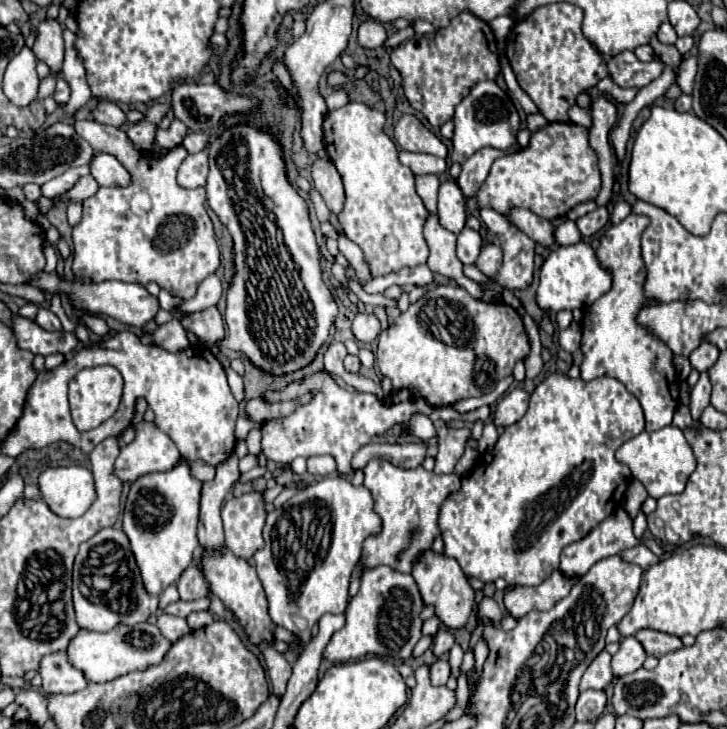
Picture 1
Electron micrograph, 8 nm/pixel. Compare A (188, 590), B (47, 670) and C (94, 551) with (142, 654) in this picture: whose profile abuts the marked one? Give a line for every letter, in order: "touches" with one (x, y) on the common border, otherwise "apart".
A: apart
B: touches (76, 667)
C: touches (113, 627)

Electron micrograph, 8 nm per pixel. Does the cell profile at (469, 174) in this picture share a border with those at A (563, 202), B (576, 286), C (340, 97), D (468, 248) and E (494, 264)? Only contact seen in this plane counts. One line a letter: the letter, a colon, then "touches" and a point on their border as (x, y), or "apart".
A: touches (489, 171)
B: apart
C: apart
D: apart
E: apart

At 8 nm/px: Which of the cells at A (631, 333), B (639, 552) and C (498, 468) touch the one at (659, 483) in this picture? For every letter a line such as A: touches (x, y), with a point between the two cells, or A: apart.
A: touches (658, 429)
B: apart
C: touches (628, 466)

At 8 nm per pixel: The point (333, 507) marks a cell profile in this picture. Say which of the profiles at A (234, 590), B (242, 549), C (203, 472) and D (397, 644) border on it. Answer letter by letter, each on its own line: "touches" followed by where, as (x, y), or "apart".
A: touches (264, 595)
B: touches (261, 536)
C: apart
D: touches (348, 605)

